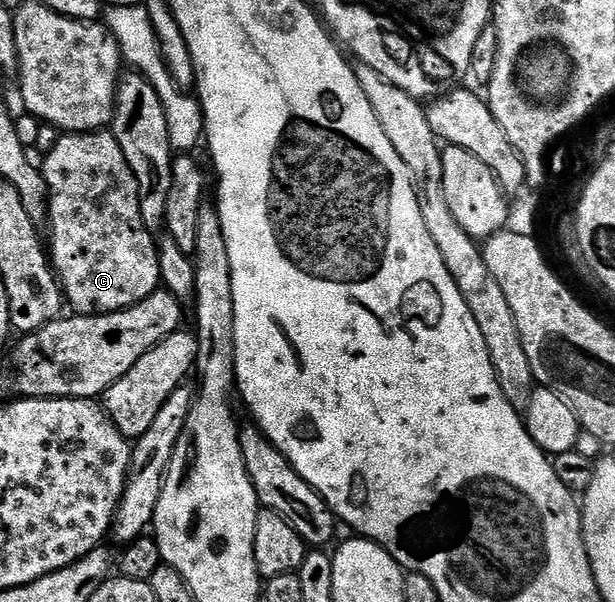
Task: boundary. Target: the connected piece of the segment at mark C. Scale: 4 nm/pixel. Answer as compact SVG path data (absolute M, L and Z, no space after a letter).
M95 130L88 134L62 133L58 137L55 148L51 148L51 152L44 155L40 171L45 178L45 196L47 199L47 227L49 226L47 253L51 259L51 265L56 273L68 309L70 306L70 311L73 314L110 314L111 312L131 308L135 304L147 300L147 296L154 294L162 285L155 234L154 231L147 228L147 224L143 224L143 216L139 212L139 192L135 184L135 176L131 172L131 164L127 164L127 156L123 156L123 148L119 148L113 133L105 130Z

